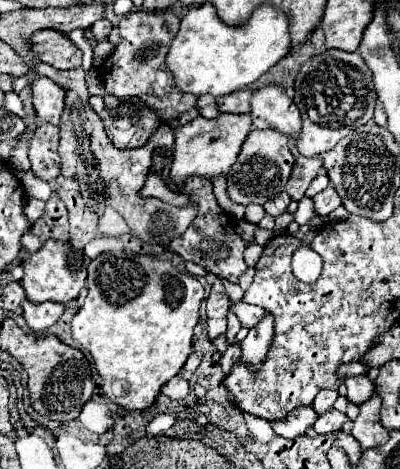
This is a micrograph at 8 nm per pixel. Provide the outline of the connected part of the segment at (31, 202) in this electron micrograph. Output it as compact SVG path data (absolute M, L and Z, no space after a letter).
M28 199L24 202L24 213L26 213L26 217L30 219L30 223L36 223L36 219L40 219L42 217L42 213L44 213L45 202L38 199Z

